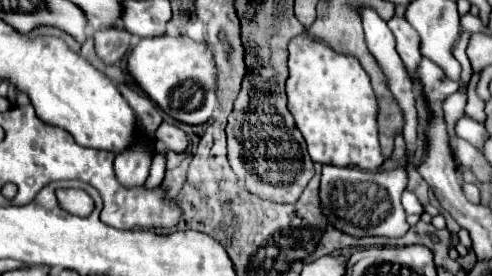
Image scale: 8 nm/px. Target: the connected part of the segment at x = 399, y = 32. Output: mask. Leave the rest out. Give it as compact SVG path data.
M392 16L388 20L388 26L390 26L392 34L396 36L396 50L398 50L400 58L402 58L402 62L406 64L406 70L414 72L422 58L418 32L400 16Z

